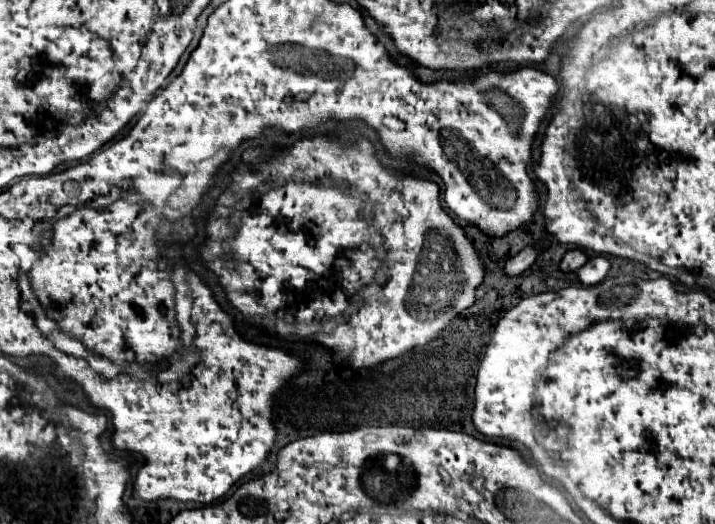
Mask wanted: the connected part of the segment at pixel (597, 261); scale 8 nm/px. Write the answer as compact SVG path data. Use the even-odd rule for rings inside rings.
M602 255L592 257L578 269L578 279L582 285L592 287L592 285L598 285L606 277L608 269L610 269L610 263L606 257L602 257Z

